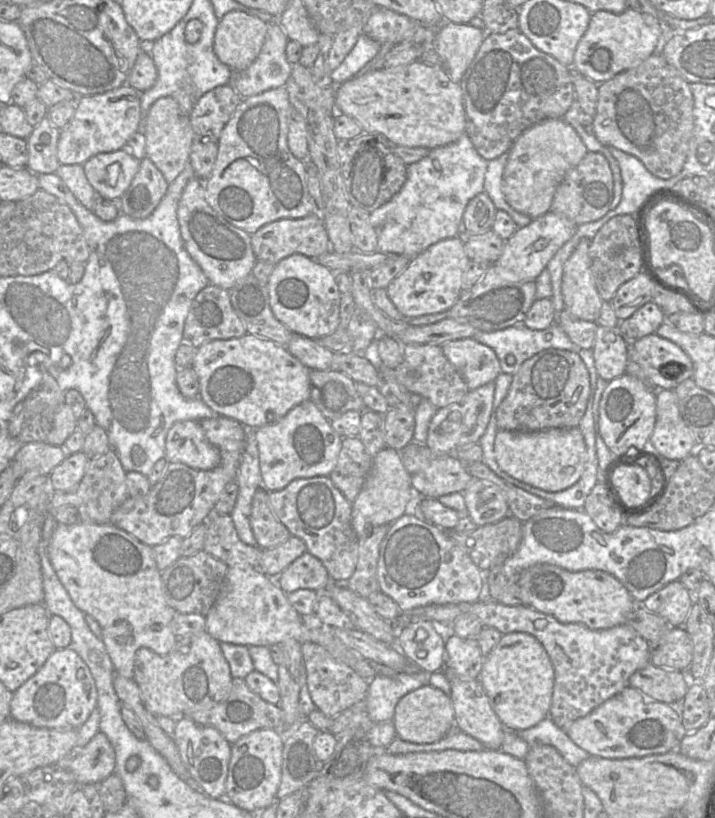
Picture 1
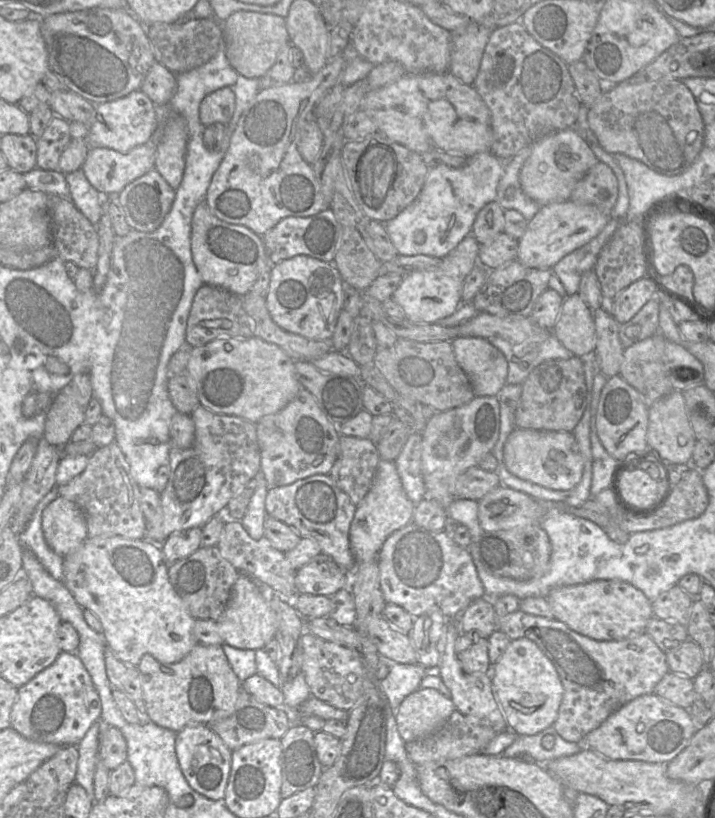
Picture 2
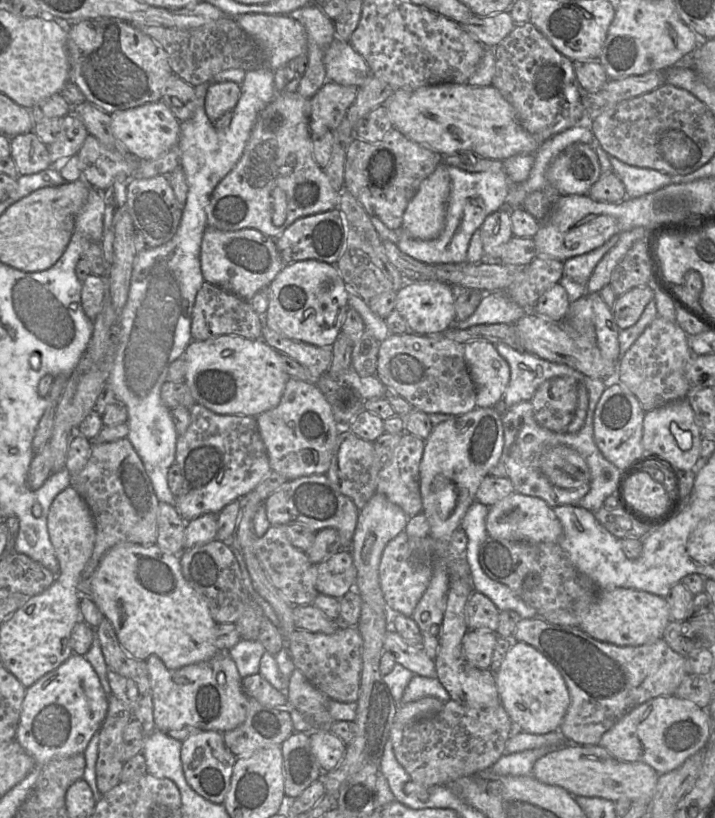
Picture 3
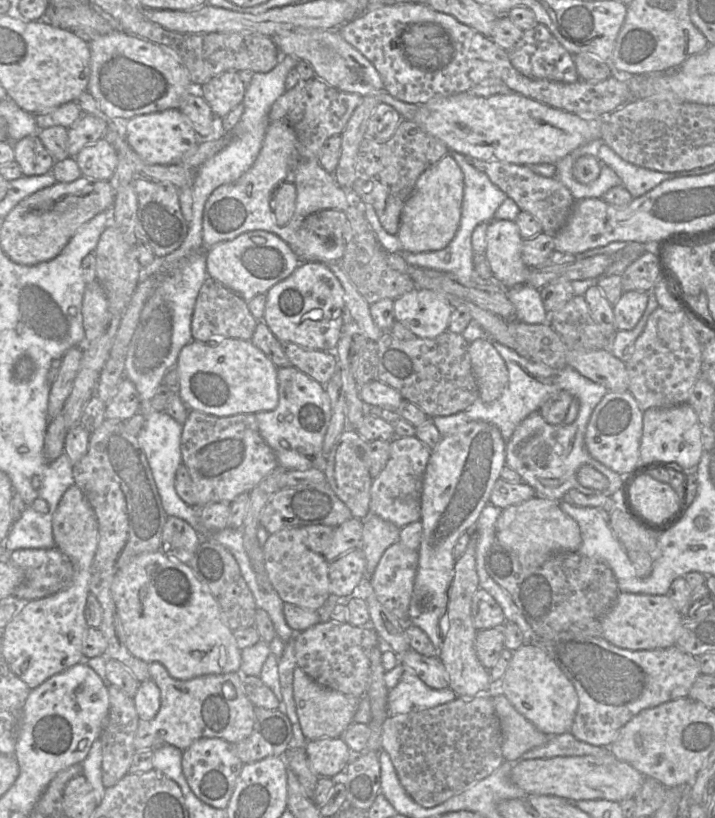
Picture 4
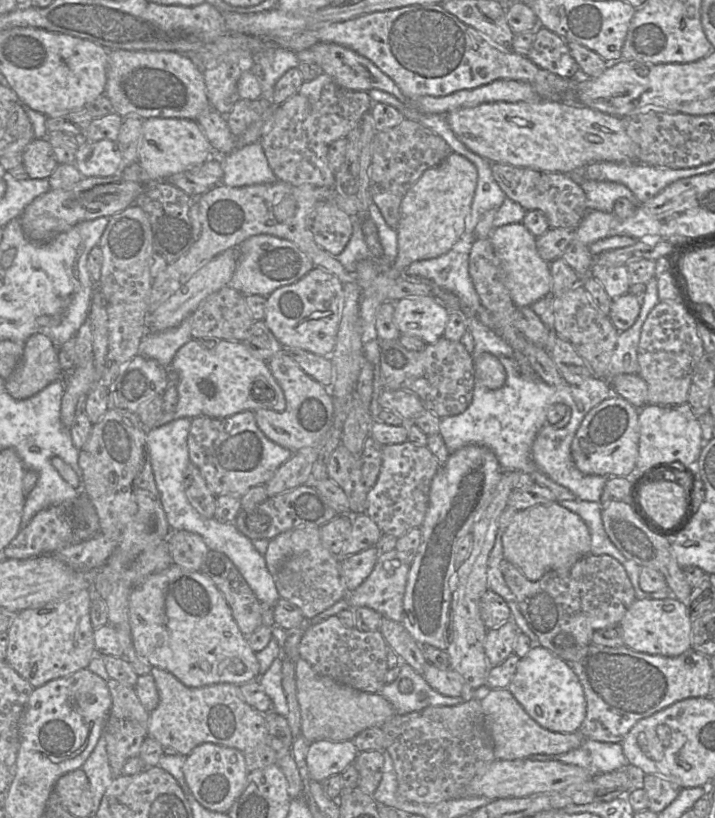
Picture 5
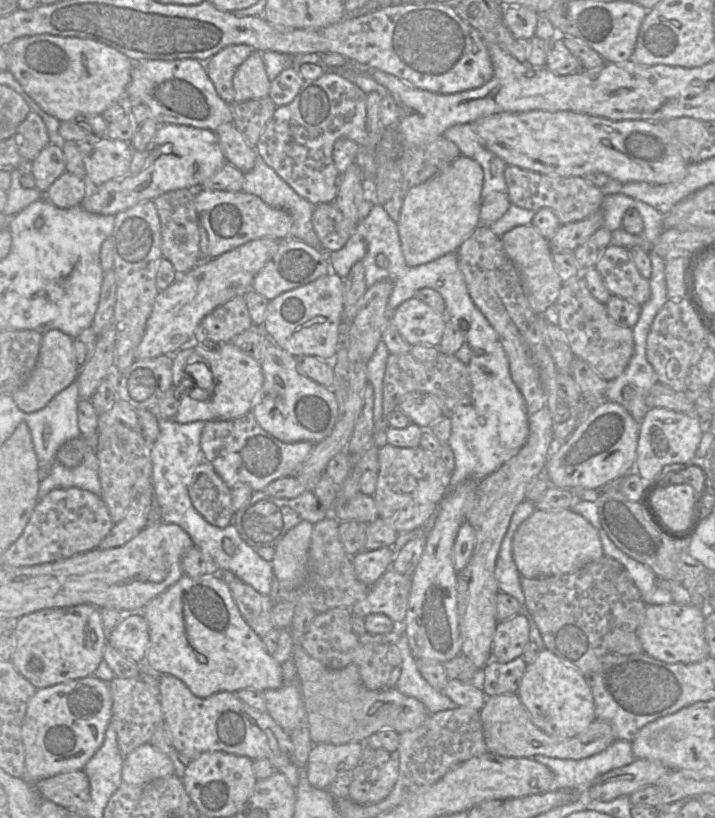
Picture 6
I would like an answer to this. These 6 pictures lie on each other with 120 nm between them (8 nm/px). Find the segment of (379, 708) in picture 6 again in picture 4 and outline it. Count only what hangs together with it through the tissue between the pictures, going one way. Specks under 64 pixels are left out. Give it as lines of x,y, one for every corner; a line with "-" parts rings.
298,666
293,673
293,698
301,729
308,741
322,737
340,737
354,722
353,718
360,701
360,697
345,695
319,685

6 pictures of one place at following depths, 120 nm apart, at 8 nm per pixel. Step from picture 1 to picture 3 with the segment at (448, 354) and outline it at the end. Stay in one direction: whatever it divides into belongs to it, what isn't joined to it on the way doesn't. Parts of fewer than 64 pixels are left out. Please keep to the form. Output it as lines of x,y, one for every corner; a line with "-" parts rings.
484,339
464,344
464,359
476,391
476,406
499,406
510,381
510,367
495,345

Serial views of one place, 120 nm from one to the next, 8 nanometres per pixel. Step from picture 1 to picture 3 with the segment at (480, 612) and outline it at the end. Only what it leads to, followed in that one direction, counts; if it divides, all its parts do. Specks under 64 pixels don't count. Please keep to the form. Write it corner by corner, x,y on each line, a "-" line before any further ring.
542,617
521,618
516,625
513,641
526,642
541,652
562,675
570,704
559,731
564,740
575,745
598,745
602,735
635,707
658,696
674,695
688,674
686,657
672,650
663,638
639,646
617,646
594,639
577,626
549,623

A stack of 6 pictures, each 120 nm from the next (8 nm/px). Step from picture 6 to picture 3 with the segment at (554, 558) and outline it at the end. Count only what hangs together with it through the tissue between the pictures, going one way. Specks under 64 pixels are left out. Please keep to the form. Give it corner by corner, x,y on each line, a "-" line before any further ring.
513,492
489,507
486,517
486,530
492,537
512,541
558,543
563,528
553,508
538,497

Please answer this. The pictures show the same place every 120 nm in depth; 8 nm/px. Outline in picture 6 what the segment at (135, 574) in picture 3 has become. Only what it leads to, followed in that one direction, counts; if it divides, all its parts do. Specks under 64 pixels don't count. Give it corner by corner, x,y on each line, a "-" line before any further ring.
184,574
175,584
153,598
141,611
149,626
149,646
145,657
148,670
180,679
199,698
221,691
254,689
263,692
283,685
280,664
267,652
262,638
241,615
225,582
216,576
193,579

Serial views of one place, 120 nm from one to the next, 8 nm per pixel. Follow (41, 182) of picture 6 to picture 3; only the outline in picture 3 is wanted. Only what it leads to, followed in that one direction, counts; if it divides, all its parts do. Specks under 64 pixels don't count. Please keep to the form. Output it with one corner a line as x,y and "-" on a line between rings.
29,132
9,138
10,155
19,175
36,174
52,166
48,146
35,133

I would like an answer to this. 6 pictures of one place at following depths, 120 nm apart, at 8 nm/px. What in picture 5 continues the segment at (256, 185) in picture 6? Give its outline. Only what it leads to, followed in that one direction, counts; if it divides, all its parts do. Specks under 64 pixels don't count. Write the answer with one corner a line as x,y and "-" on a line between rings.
260,141
238,147
220,158
224,171
222,179
224,185
243,187
278,181

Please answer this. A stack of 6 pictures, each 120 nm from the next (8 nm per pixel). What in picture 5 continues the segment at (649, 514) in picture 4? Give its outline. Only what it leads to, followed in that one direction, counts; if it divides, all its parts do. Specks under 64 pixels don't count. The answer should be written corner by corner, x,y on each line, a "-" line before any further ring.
651,480
637,491
637,501
646,515
661,527
673,526
685,509
685,490
675,482

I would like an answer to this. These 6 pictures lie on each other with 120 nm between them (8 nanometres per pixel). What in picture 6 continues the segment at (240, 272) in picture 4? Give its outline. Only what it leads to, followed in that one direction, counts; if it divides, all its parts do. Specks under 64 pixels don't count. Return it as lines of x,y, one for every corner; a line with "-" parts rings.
287,238
280,240
277,252
257,273
250,289
270,301
284,292
309,284
330,272
328,255
323,249
316,249
299,239

